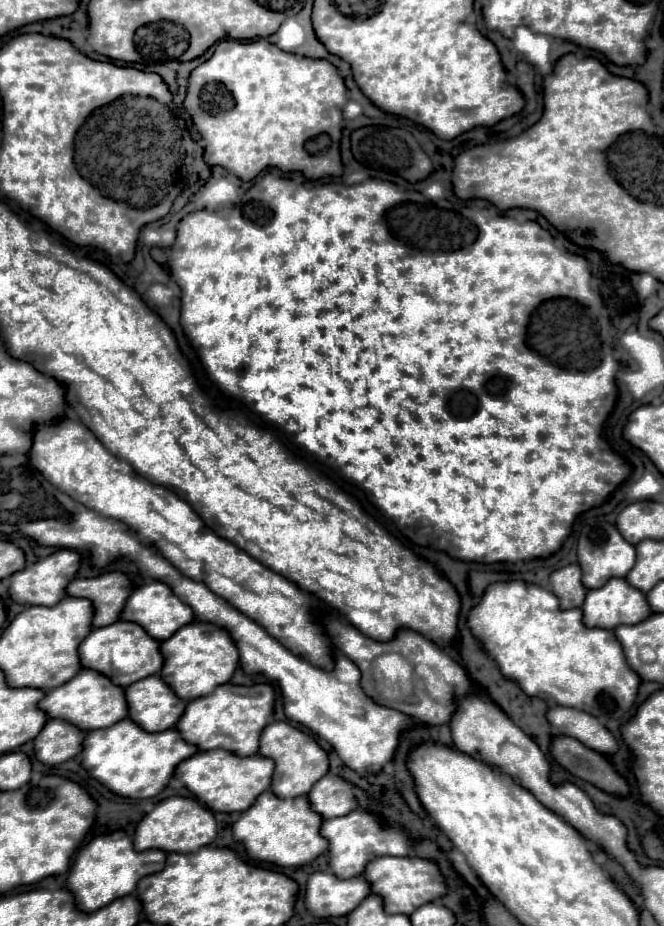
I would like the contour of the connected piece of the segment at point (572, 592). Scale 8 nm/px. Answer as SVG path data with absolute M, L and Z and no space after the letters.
M570 564L552 572L550 582L562 610L582 608L582 602L586 600L586 588L582 586L582 570L578 564Z

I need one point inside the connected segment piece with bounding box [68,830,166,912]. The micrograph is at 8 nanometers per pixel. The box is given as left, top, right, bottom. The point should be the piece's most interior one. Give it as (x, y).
(107, 868)

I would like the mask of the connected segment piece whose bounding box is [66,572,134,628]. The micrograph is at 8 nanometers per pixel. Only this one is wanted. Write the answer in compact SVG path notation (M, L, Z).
M104 572L94 578L76 578L66 588L68 596L94 602L94 626L102 628L120 620L122 610L134 592L134 582L124 572Z

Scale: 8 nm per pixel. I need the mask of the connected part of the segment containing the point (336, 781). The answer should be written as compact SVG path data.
M334 774L320 778L310 790L308 798L312 808L318 814L322 814L322 818L346 816L348 812L358 808L358 802L354 796L354 784Z

